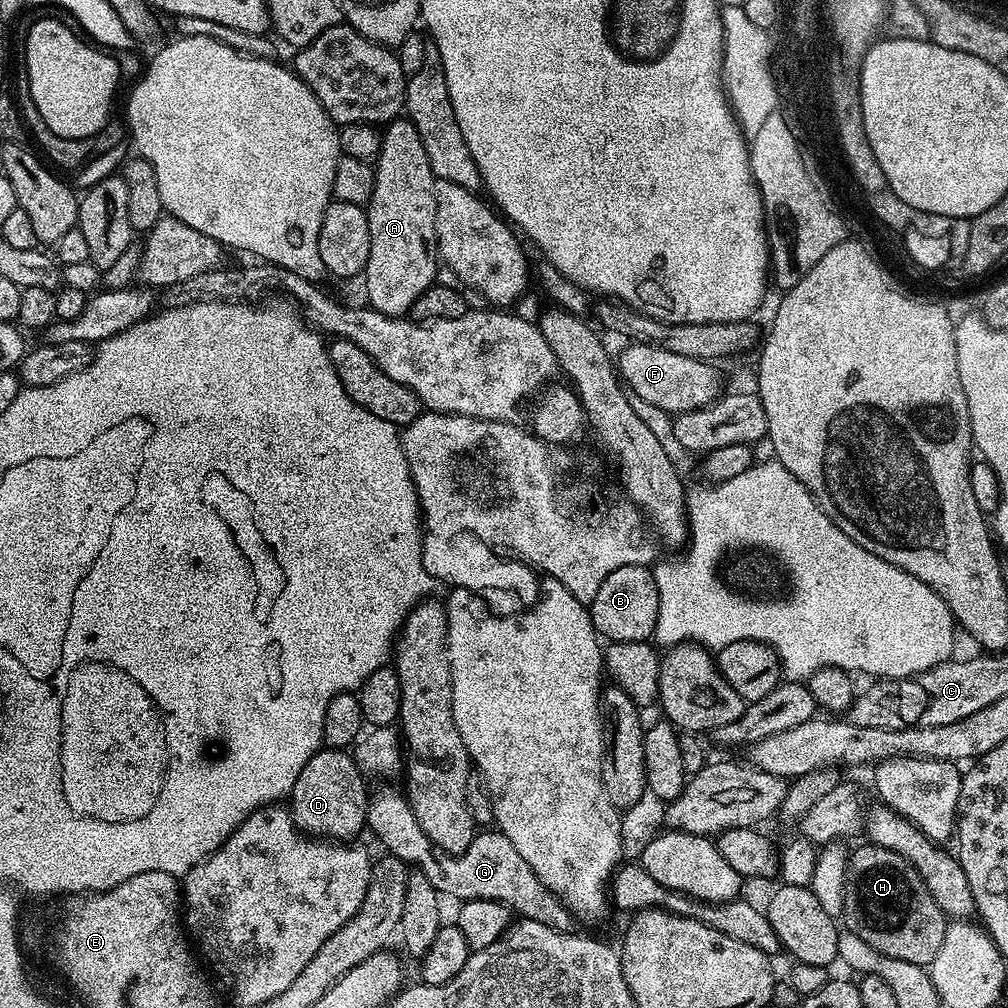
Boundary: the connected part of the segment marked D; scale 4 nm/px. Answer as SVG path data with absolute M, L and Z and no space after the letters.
M321 747L302 766L298 782L294 782L290 797L292 821L301 832L331 840L333 842L352 842L368 823L368 801L370 788L367 788L366 777L356 765L355 755L342 748Z

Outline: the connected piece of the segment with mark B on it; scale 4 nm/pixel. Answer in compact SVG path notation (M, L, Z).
M640 562L620 565L609 574L606 582L598 586L590 605L592 624L605 641L638 642L653 639L658 622L658 586L651 567L643 568Z

